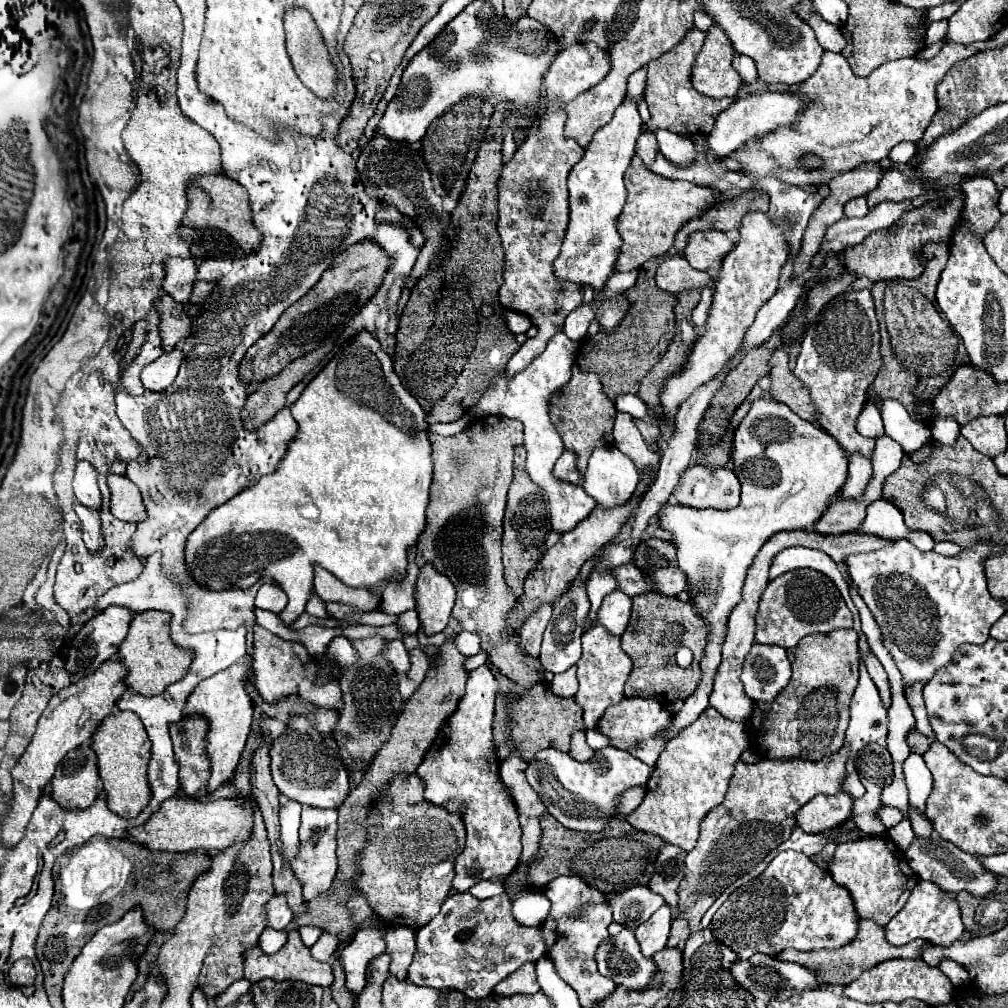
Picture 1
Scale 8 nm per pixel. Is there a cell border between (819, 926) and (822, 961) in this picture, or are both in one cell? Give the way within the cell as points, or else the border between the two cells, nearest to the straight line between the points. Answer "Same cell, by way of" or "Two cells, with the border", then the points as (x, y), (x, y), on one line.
Two cells, with the border (778, 957), (783, 951), (789, 950), (813, 952), (836, 951), (838, 948), (843, 948), (846, 944), (851, 944), (852, 940), (856, 939), (861, 919)

